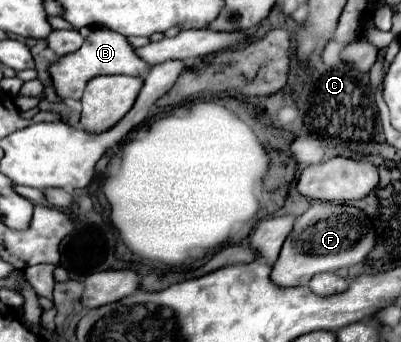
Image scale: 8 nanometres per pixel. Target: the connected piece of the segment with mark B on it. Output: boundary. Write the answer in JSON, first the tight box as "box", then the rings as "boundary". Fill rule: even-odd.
{"box":[49,28,151,100],"boundary":[[[95,28],[87,38],[85,38],[85,44],[69,54],[69,56],[63,56],[57,64],[53,64],[49,68],[51,72],[51,78],[53,78],[53,84],[55,84],[55,90],[61,98],[75,98],[79,100],[81,94],[83,94],[83,88],[85,84],[93,78],[93,76],[101,76],[101,74],[125,74],[125,76],[137,76],[137,78],[143,78],[147,74],[151,66],[145,64],[145,60],[141,60],[135,52],[135,48],[129,44],[129,40],[113,30],[105,30],[105,28]]]}

